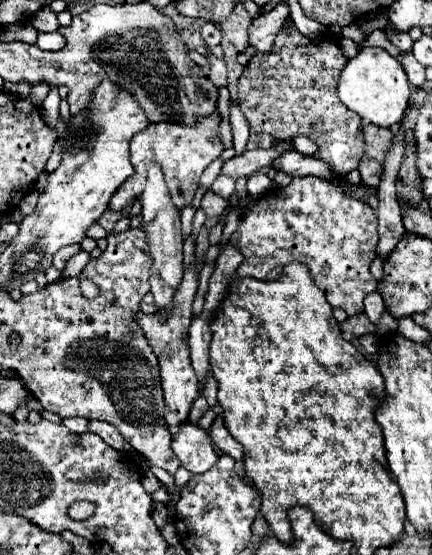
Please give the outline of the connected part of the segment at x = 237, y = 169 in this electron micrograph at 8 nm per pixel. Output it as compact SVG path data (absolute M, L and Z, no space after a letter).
M281 142L279 146L275 148L269 148L269 150L249 150L249 152L243 152L241 156L235 156L231 160L227 160L221 168L221 174L223 176L229 176L233 180L237 178L247 178L251 174L255 174L259 168L265 168L273 162L273 158L277 158L281 152L285 150L291 150L293 146L289 142Z

